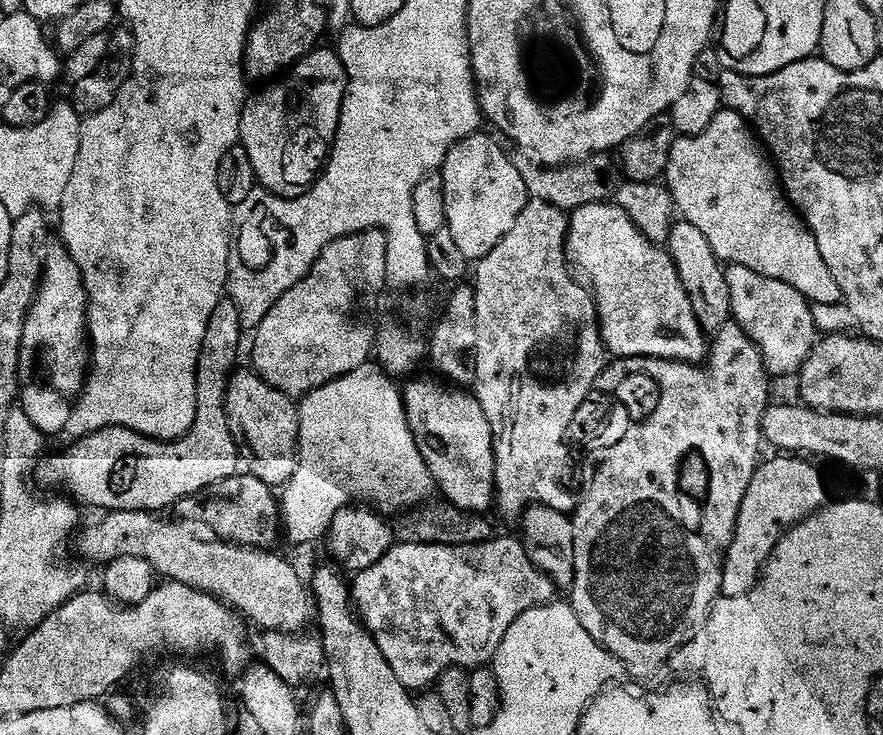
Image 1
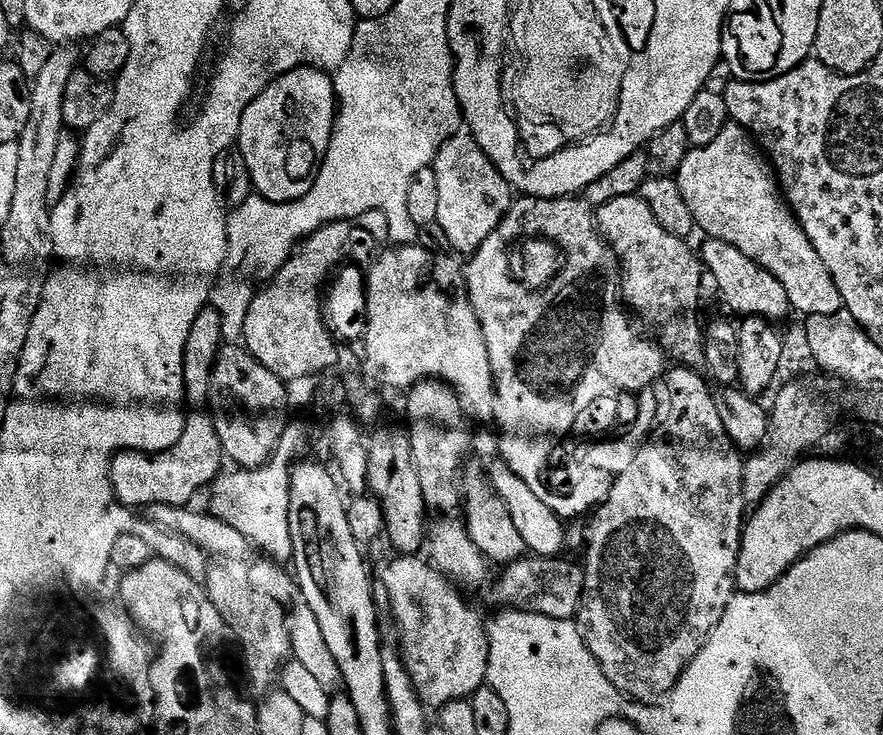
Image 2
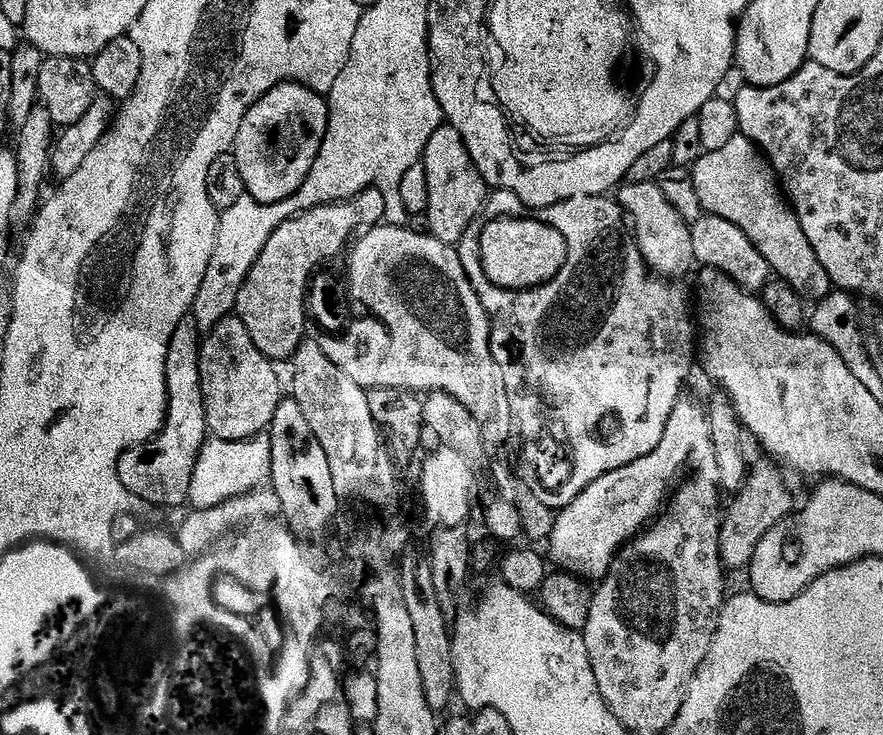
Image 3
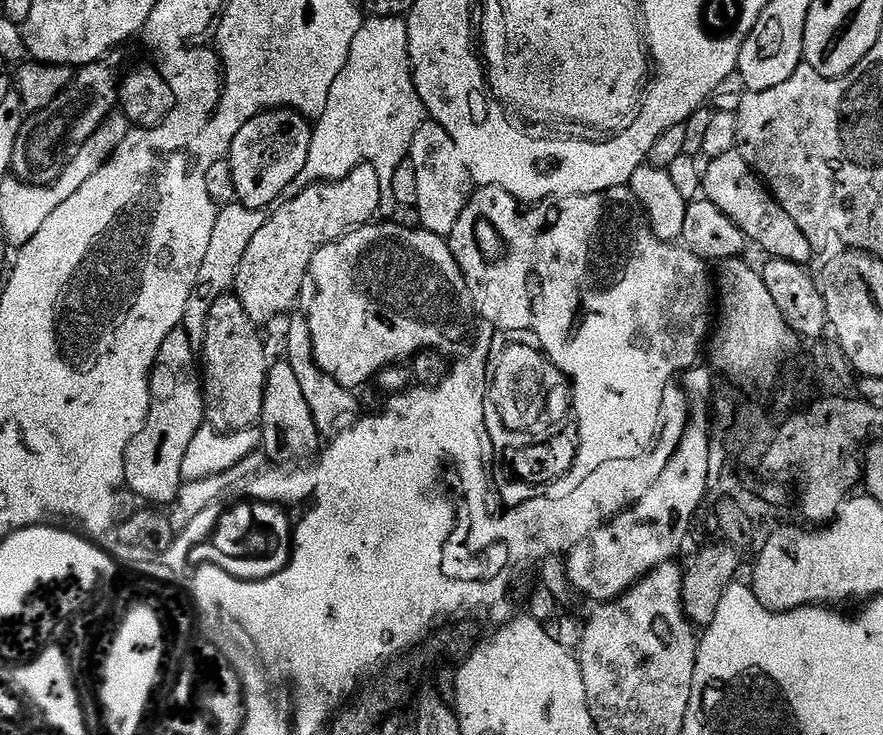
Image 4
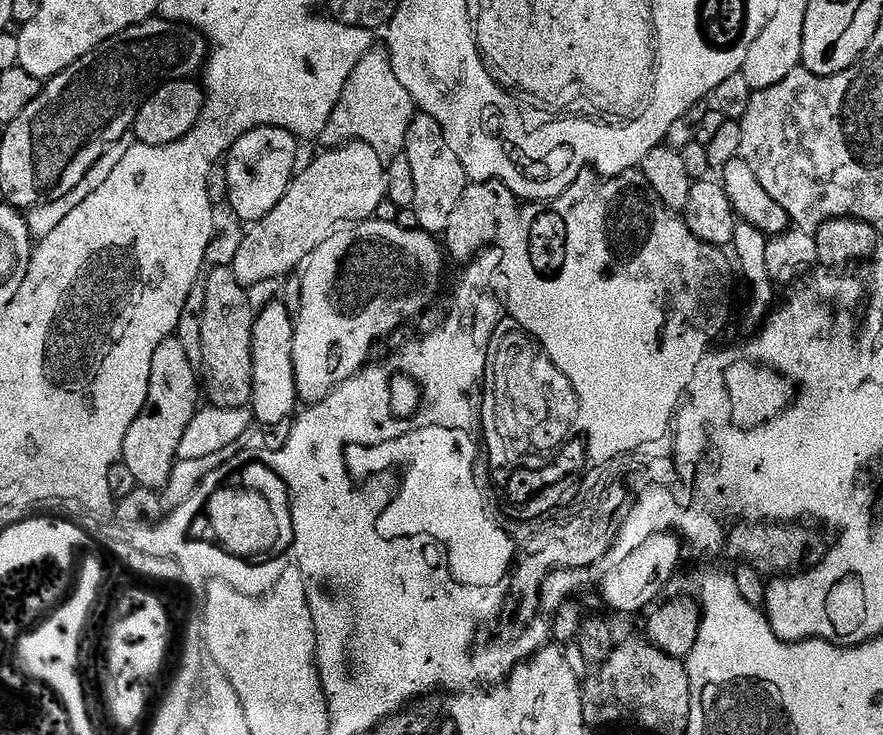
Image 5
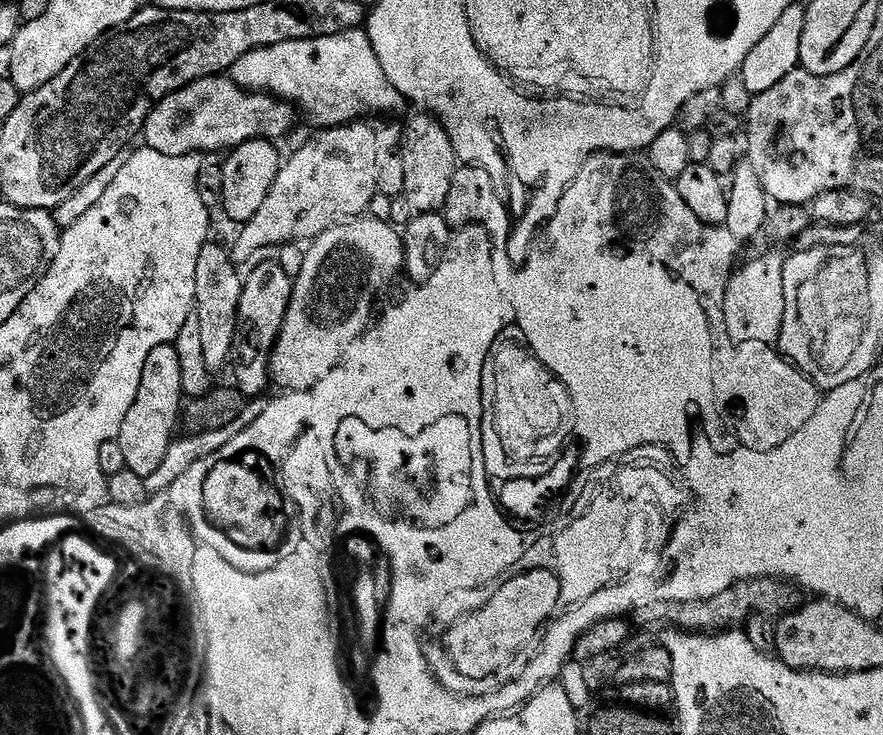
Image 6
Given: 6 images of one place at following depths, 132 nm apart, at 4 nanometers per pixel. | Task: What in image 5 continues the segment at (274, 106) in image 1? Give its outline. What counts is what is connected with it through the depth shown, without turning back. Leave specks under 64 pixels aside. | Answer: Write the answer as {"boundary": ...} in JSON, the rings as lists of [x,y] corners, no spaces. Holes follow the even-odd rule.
{"boundary":[[[266,126],[265,128],[255,128],[226,153],[226,163],[223,165],[228,179],[227,207],[232,207],[232,212],[240,220],[245,220],[245,225],[257,224],[286,194],[286,190],[292,184],[292,177],[298,171],[296,155],[302,148],[301,141],[296,139],[294,134],[290,134],[281,128]]]}

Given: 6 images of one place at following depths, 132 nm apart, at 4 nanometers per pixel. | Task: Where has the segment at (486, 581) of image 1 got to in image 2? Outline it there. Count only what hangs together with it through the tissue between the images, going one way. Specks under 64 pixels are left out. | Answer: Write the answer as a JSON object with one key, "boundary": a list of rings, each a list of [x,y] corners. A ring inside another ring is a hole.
{"boundary":[[[419,555],[401,556],[388,564],[384,572],[384,592],[392,607],[392,620],[396,623],[396,636],[400,639],[398,653],[403,660],[418,698],[428,710],[441,710],[455,700],[467,700],[485,687],[488,678],[488,630],[486,620],[476,608],[464,601],[459,587],[449,580],[439,568]],[[525,558],[515,560],[503,569],[500,576],[500,585],[496,592],[500,600],[509,609],[518,612],[533,612],[546,618],[558,618],[559,620],[572,620],[579,613],[582,594],[584,593],[584,570],[579,563],[571,564],[565,558]]]}

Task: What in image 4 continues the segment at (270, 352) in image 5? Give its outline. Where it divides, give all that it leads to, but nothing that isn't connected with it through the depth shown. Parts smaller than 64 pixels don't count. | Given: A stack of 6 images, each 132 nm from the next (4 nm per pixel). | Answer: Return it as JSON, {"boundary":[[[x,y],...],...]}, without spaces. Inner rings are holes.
{"boundary":[[[284,358],[277,359],[269,367],[264,391],[264,405],[258,427],[262,452],[265,452],[272,459],[269,461],[272,462],[292,462],[288,460],[294,459],[295,456],[309,455],[308,457],[311,457],[321,447],[322,435],[311,416],[310,406],[306,404],[294,371]]]}

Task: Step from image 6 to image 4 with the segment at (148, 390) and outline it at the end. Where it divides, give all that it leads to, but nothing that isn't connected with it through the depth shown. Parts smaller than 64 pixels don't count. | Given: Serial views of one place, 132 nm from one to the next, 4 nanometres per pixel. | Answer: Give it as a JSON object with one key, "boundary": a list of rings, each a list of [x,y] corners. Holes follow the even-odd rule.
{"boundary":[[[184,327],[170,330],[166,338],[162,338],[162,346],[158,346],[156,360],[152,363],[152,375],[148,378],[150,386],[150,410],[142,430],[132,436],[128,449],[124,455],[124,479],[123,483],[134,494],[140,496],[141,501],[152,506],[172,505],[176,500],[180,487],[185,479],[182,474],[182,458],[186,458],[186,449],[190,446],[194,434],[198,434],[200,428],[205,427],[204,418],[204,385],[202,372],[198,367],[197,349],[190,346],[190,338],[186,338]]]}

